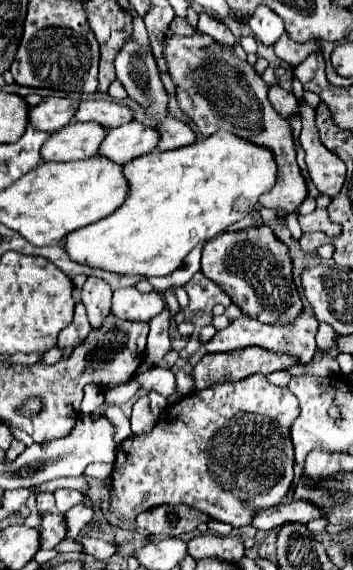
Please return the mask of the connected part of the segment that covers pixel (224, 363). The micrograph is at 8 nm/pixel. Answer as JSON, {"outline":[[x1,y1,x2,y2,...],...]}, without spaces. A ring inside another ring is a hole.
{"outline":[[248,347,248,351,230,351,228,355,204,355,192,369,192,391,218,383,234,383,254,373,270,375,272,371,292,365,298,365,296,359,288,359,288,355,268,355,268,351,256,351,256,347]]}

